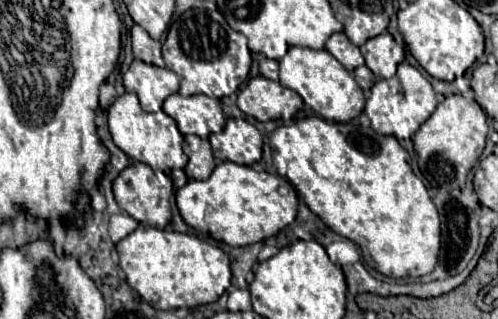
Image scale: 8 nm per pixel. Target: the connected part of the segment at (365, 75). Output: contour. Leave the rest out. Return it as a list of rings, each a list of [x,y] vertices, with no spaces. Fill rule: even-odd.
[[[359,66],[353,74],[355,74],[357,84],[363,88],[363,92],[365,92],[365,94],[369,94],[371,86],[373,86],[373,84],[375,84],[375,80],[377,80],[377,78],[375,78],[375,74],[373,74],[367,66]]]

